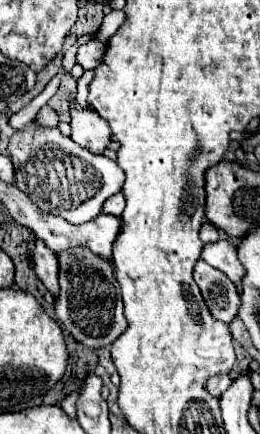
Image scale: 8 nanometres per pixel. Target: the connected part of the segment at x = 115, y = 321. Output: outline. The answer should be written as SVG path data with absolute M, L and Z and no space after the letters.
M77 247L69 251L59 251L59 297L55 299L55 315L63 327L75 337L75 341L99 349L111 345L117 335L127 329L127 319L123 317L121 287L115 279L113 265L103 261L87 247Z

